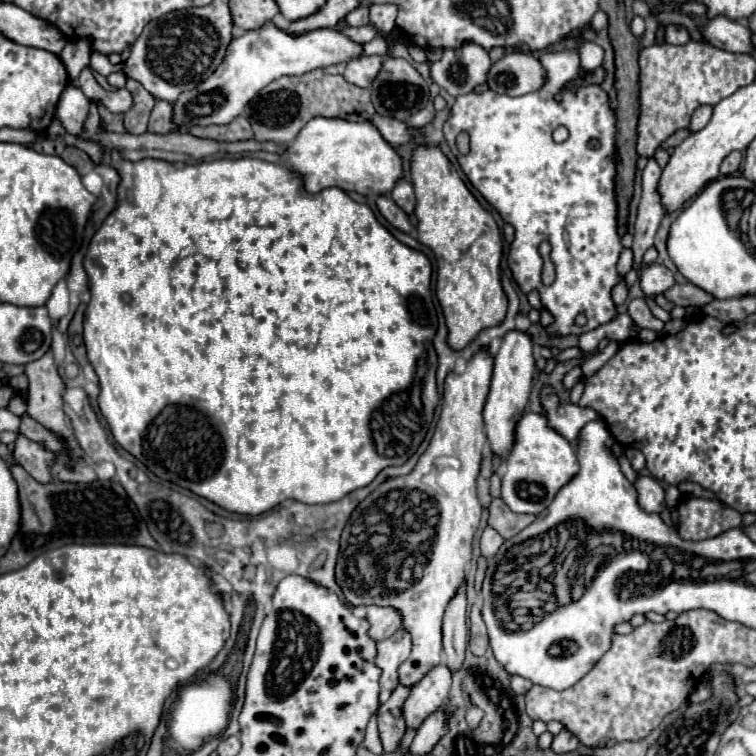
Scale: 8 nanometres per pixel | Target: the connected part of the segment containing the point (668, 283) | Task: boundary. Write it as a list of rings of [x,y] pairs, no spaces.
[[[650,263],[640,271],[640,287],[648,297],[660,295],[660,293],[668,291],[672,285],[674,285],[674,277],[672,277],[670,269],[664,265]]]

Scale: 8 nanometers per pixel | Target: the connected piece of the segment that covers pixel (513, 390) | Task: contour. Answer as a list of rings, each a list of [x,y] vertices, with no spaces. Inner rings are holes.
[[[510,331],[502,337],[502,345],[494,357],[494,373],[492,373],[492,385],[490,393],[484,405],[484,425],[486,435],[490,441],[492,451],[498,457],[506,457],[514,443],[514,425],[522,417],[530,389],[532,389],[532,377],[534,377],[534,355],[532,355],[532,337],[526,331]]]

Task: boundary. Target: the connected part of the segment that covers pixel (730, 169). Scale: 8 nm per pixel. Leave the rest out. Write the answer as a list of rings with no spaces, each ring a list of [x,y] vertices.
[[[732,151],[720,165],[720,175],[732,175],[738,171],[740,167],[740,161],[742,161],[742,153],[740,151]]]

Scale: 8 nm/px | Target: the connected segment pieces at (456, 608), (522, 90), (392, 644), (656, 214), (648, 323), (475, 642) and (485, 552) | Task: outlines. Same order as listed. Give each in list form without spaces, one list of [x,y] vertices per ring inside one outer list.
[[[466,583],[458,589],[458,593],[450,599],[450,605],[446,607],[444,621],[442,621],[442,633],[444,633],[444,655],[448,661],[448,667],[452,671],[460,669],[464,661],[464,649],[468,641],[468,629],[466,629]]]
[[[510,51],[492,63],[486,83],[496,93],[506,93],[512,97],[526,95],[542,87],[544,69],[530,53]]]
[[[398,631],[386,641],[378,641],[378,657],[376,665],[382,669],[380,677],[379,704],[386,703],[390,693],[398,687],[398,667],[410,657],[412,651],[412,641],[410,633]]]
[[[654,157],[648,159],[646,169],[642,171],[642,199],[638,207],[638,219],[636,219],[636,233],[634,233],[634,269],[640,271],[644,267],[642,257],[646,249],[652,247],[656,229],[664,217],[664,207],[660,203],[660,193],[658,193],[658,181],[662,175],[662,167],[654,161]]]
[[[634,299],[634,301],[630,301],[628,313],[630,313],[630,317],[634,319],[634,323],[636,323],[638,327],[646,327],[646,329],[652,329],[652,331],[656,331],[656,333],[660,333],[662,327],[664,327],[664,323],[652,315],[652,311],[650,311],[650,307],[646,305],[644,299]]]
[[[472,605],[470,611],[470,649],[474,655],[484,655],[484,651],[488,649],[488,633],[478,605]]]
[[[486,527],[484,533],[482,533],[482,539],[480,539],[480,551],[482,551],[482,557],[486,557],[486,559],[494,557],[494,553],[500,549],[502,543],[504,543],[504,539],[502,539],[494,529]]]

